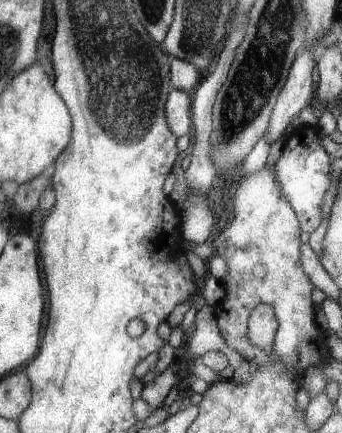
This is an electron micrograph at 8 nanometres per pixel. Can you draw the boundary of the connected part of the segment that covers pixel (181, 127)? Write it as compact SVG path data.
M175 89L169 95L167 104L166 104L166 117L171 130L175 133L175 136L185 136L185 134L192 137L193 135L193 114L191 113L191 96L187 93L187 91L182 91L179 89Z

